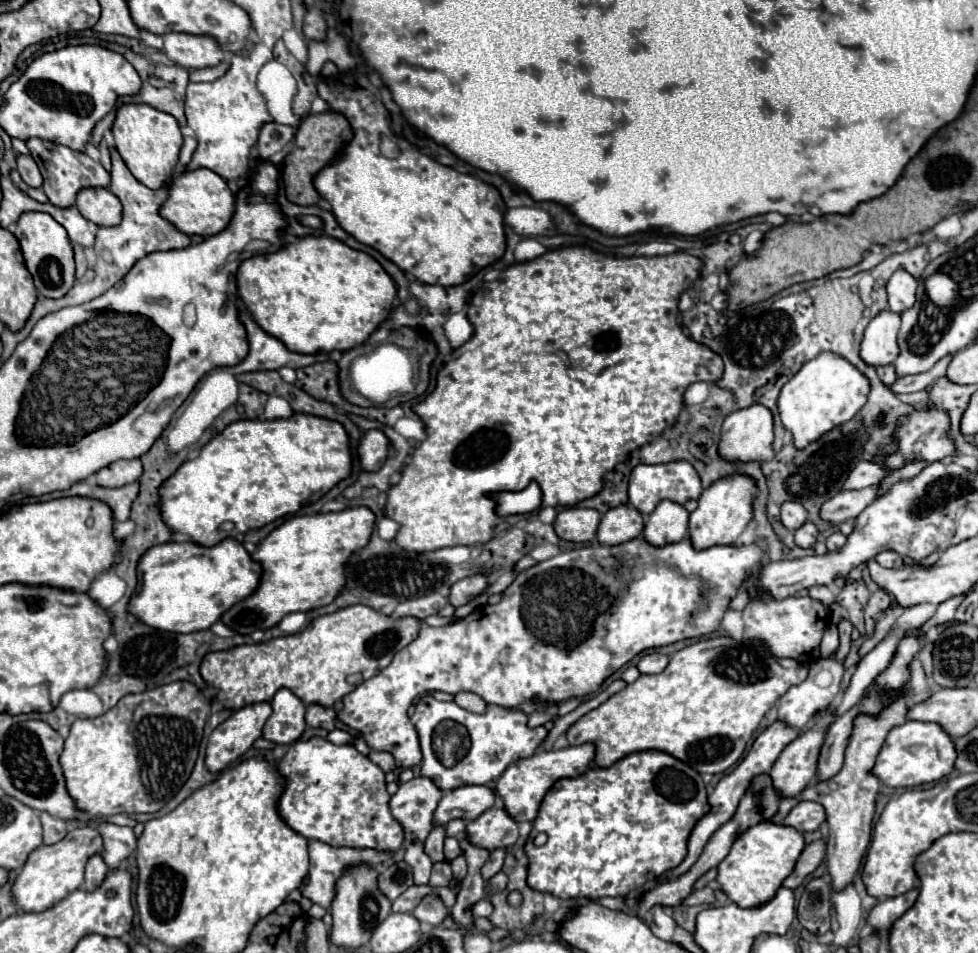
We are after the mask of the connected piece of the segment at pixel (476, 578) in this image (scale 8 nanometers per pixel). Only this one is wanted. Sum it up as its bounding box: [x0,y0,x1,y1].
[448,575,486,607]

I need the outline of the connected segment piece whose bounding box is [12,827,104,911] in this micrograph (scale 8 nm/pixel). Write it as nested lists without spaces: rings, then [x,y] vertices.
[[[94,827],[70,829],[62,841],[48,847],[40,845],[38,849],[34,849],[12,885],[14,901],[18,903],[18,907],[22,911],[44,911],[62,901],[68,893],[80,889],[84,881],[84,865],[88,857],[92,857],[92,853],[104,853],[104,843],[100,841],[100,833]]]

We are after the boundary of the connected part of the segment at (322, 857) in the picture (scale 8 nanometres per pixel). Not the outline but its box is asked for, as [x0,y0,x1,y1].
[302,841,390,907]

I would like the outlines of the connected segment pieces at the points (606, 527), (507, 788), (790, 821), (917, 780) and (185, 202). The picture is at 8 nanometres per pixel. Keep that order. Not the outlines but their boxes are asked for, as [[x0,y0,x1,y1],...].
[[598,505,644,545],[496,743,594,823],[784,801,826,833],[872,721,954,787],[160,169,236,237]]

